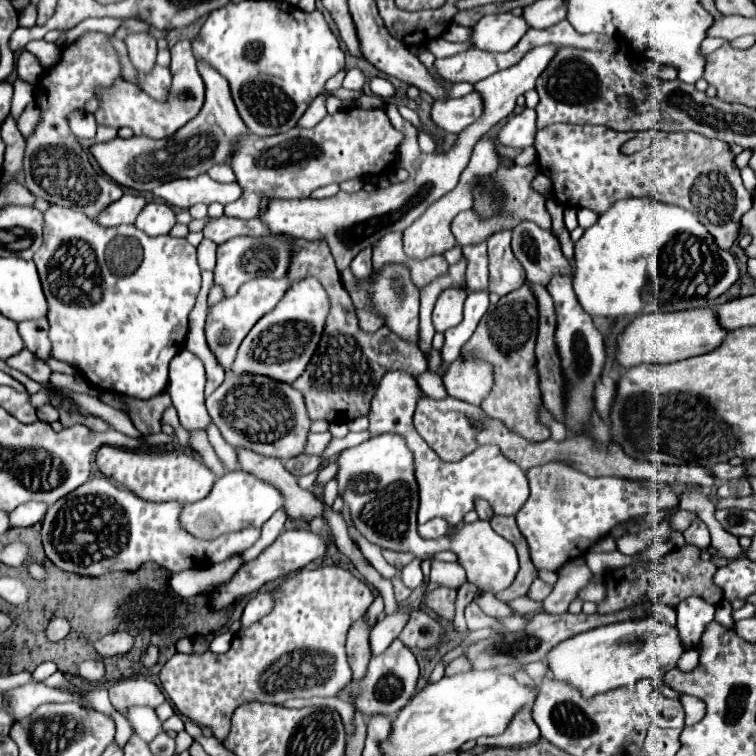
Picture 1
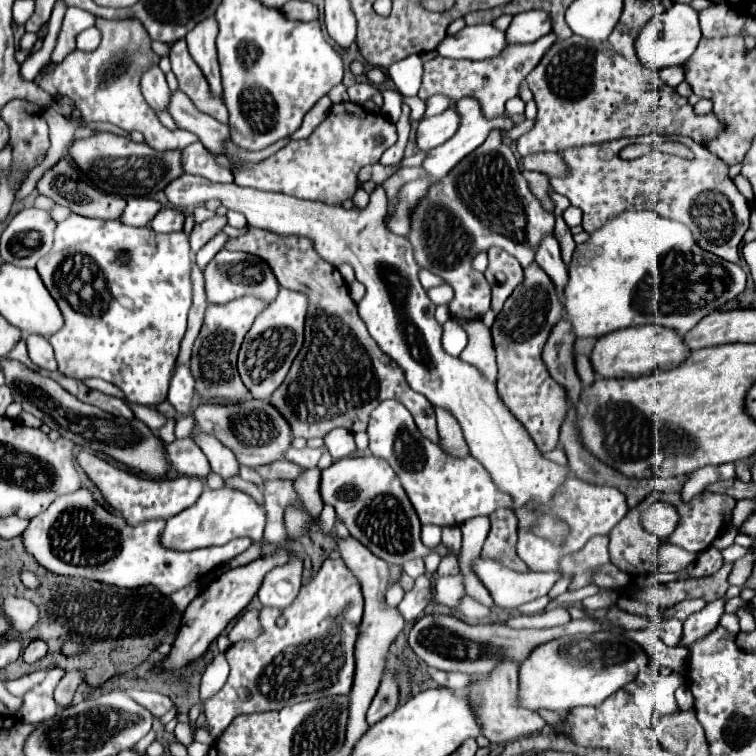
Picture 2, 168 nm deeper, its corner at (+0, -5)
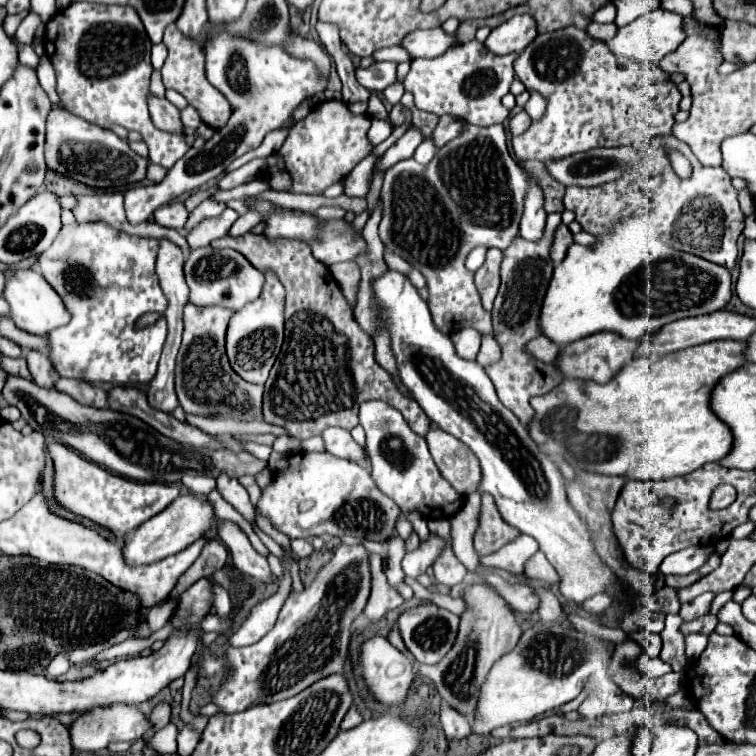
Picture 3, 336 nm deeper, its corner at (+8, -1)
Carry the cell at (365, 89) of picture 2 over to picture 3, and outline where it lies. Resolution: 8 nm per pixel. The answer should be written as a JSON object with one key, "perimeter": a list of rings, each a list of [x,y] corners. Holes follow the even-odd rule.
{"perimeter":[[[374,62],[370,68],[356,68],[356,80],[368,90],[382,92],[386,86],[396,82],[396,64]]]}

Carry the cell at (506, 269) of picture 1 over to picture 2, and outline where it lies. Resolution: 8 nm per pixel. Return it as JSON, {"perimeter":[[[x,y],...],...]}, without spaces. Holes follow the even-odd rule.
{"perimeter":[[[490,248],[488,258],[490,258],[490,264],[484,276],[492,286],[492,310],[498,314],[506,298],[522,282],[524,274],[522,274],[520,262],[500,248]]]}

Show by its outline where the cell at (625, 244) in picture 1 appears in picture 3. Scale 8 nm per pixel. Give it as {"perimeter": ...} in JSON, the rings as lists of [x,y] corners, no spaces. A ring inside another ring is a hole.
{"perimeter":[[[632,216],[622,218],[618,224],[612,226],[608,234],[596,238],[592,246],[582,246],[574,242],[568,248],[566,258],[554,268],[554,276],[544,298],[540,324],[542,334],[562,346],[602,330],[618,332],[624,334],[624,338],[638,340],[646,334],[654,336],[662,326],[674,320],[716,312],[730,302],[730,296],[732,282],[730,272],[724,266],[718,266],[688,252],[674,250],[672,246],[662,242],[658,230],[648,216]]]}

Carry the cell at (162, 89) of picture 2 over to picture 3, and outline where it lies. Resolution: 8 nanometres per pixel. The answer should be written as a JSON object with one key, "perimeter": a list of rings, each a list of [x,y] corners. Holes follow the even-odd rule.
{"perimeter":[[[152,92],[148,94],[148,108],[150,116],[156,128],[166,130],[166,132],[184,132],[182,122],[180,122],[180,112],[174,104],[170,104],[166,98],[158,98]]]}

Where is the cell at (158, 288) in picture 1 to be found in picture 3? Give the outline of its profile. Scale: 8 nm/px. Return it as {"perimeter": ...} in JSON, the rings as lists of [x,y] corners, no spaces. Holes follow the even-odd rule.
{"perimeter":[[[76,222],[76,224],[64,224],[54,244],[38,256],[38,264],[36,264],[38,272],[58,292],[66,310],[72,316],[66,326],[60,326],[46,336],[50,348],[50,360],[62,378],[76,378],[84,382],[110,382],[118,386],[126,386],[126,384],[148,386],[154,380],[158,360],[168,336],[166,318],[162,316],[156,324],[144,330],[138,330],[134,324],[136,318],[140,318],[146,312],[164,314],[168,306],[168,300],[156,276],[158,248],[160,248],[160,240],[116,232],[116,228],[112,228],[106,222],[82,222],[82,224]]]}

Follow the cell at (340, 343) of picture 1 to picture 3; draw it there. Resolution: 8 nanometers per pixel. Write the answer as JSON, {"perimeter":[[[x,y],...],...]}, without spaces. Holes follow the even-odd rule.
{"perimeter":[[[242,234],[238,238],[216,238],[212,240],[214,248],[232,248],[244,254],[254,268],[260,272],[272,270],[278,280],[286,288],[286,338],[282,352],[276,360],[276,364],[270,370],[270,376],[266,380],[266,390],[264,390],[264,420],[274,426],[282,426],[290,436],[306,440],[312,436],[322,434],[324,428],[328,426],[340,426],[344,430],[352,430],[358,424],[358,404],[366,400],[384,400],[390,406],[396,406],[396,410],[402,412],[410,428],[426,436],[430,428],[430,418],[424,414],[424,410],[414,402],[414,398],[408,398],[396,388],[396,382],[390,372],[386,372],[374,358],[374,342],[364,332],[354,316],[354,306],[344,298],[338,282],[332,278],[330,270],[318,262],[308,246],[304,242],[268,242],[262,234]]]}

